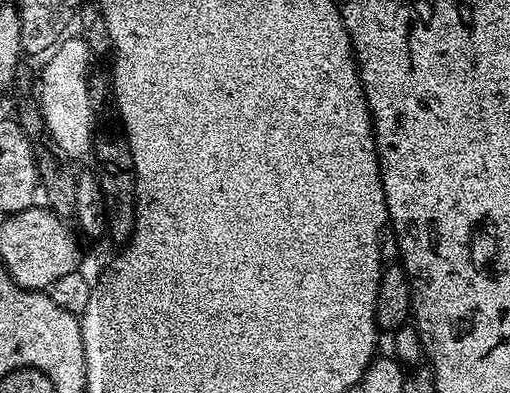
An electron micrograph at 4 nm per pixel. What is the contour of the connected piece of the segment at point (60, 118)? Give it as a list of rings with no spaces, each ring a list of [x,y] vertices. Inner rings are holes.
[[[69,35],[64,38],[48,54],[45,66],[41,69],[41,101],[39,108],[41,118],[45,120],[45,133],[53,140],[52,148],[58,154],[66,153],[69,157],[81,157],[93,145],[93,132],[97,129],[97,120],[101,117],[101,108],[107,105],[107,77],[101,74],[101,69],[97,66],[97,57],[93,54],[93,49],[81,37]]]

